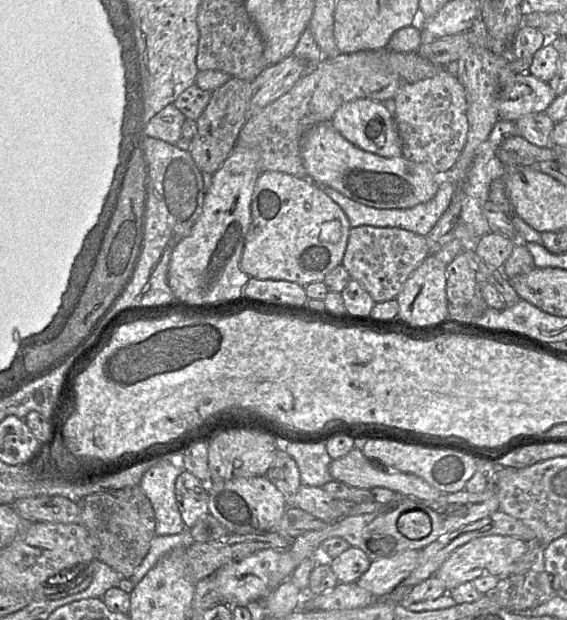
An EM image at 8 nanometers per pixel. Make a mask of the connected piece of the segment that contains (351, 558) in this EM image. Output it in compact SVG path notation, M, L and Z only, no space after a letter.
M353 546L329 562L340 583L356 582L371 564L368 556L361 549Z

